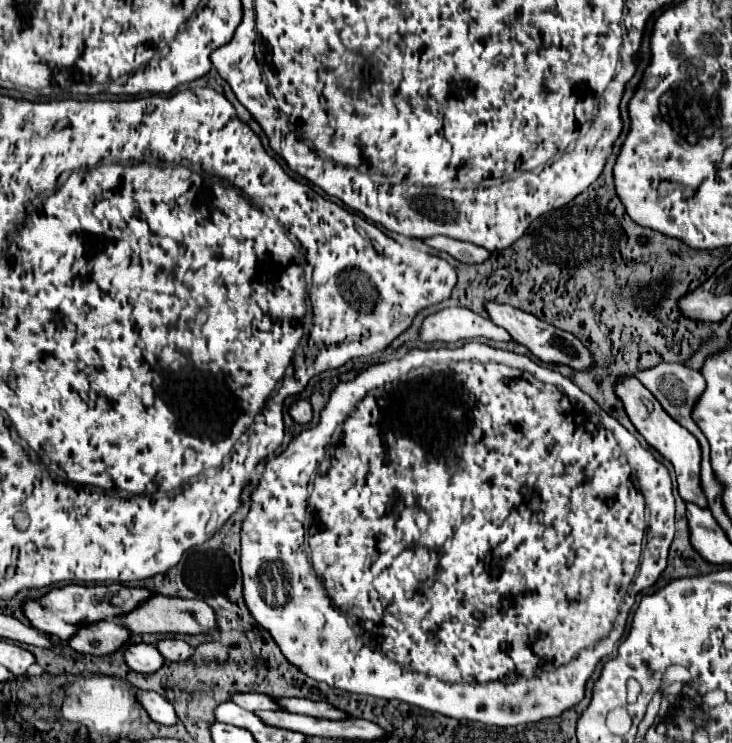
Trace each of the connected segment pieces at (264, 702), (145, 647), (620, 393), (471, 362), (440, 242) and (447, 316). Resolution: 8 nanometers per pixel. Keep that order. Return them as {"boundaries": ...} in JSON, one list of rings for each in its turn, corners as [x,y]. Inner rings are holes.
{"boundaries":[[[[234,694],[230,698],[234,704],[238,704],[240,708],[244,710],[250,710],[250,712],[256,712],[256,710],[276,710],[276,702],[266,696],[266,694]]],[[[146,642],[130,644],[124,652],[124,658],[132,670],[144,672],[144,674],[156,672],[164,664],[164,658],[160,656],[160,652],[152,644],[146,644]]],[[[620,376],[620,380],[616,380],[614,392],[620,398],[620,402],[624,404],[624,410],[628,414],[630,422],[644,436],[644,440],[652,448],[656,448],[666,460],[672,462],[676,478],[678,478],[678,492],[680,492],[682,500],[694,502],[700,508],[706,508],[706,498],[704,498],[702,488],[700,488],[700,444],[698,444],[698,440],[686,428],[682,428],[676,420],[672,420],[664,412],[660,402],[636,378]]],[[[466,342],[452,350],[444,346],[426,350],[412,348],[400,360],[368,366],[354,380],[340,382],[320,412],[318,424],[302,430],[280,456],[264,464],[262,478],[250,494],[250,510],[242,522],[240,566],[244,574],[244,602],[256,622],[270,632],[286,660],[318,682],[354,694],[396,698],[458,720],[518,726],[560,716],[584,698],[586,682],[592,678],[596,666],[604,656],[614,652],[614,646],[622,638],[636,594],[654,586],[664,572],[674,535],[675,499],[668,468],[658,462],[650,450],[642,448],[616,418],[602,412],[570,378],[532,362],[528,356],[492,348],[482,342]]],[[[432,236],[432,238],[424,238],[422,242],[426,242],[428,246],[436,248],[436,250],[442,250],[442,252],[448,252],[450,256],[454,256],[456,260],[460,262],[468,262],[468,264],[474,264],[474,262],[484,262],[490,252],[476,246],[476,244],[470,244],[470,242],[460,242],[460,240],[454,240],[454,238],[448,238],[448,236]]],[[[462,306],[442,308],[426,316],[420,328],[422,342],[458,342],[480,336],[496,342],[510,340],[510,334],[504,328],[496,326],[490,318],[474,314]]]]}

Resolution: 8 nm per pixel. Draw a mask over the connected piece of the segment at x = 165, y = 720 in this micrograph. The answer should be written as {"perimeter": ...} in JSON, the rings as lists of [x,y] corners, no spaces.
{"perimeter":[[[138,690],[138,700],[144,706],[144,710],[148,712],[148,716],[164,726],[172,726],[178,724],[178,716],[174,712],[174,706],[162,698],[158,692],[152,690]]]}

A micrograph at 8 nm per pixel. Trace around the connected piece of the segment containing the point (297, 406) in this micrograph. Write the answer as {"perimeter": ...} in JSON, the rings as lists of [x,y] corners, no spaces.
{"perimeter":[[[296,400],[290,406],[290,416],[298,424],[308,424],[312,420],[312,406],[310,406],[310,402],[308,400]]]}

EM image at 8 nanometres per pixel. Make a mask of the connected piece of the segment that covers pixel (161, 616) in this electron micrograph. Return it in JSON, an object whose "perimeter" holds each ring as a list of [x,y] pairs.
{"perimeter":[[[152,594],[150,600],[138,604],[130,614],[120,614],[122,626],[132,634],[206,634],[216,628],[216,614],[204,600],[182,600]]]}

